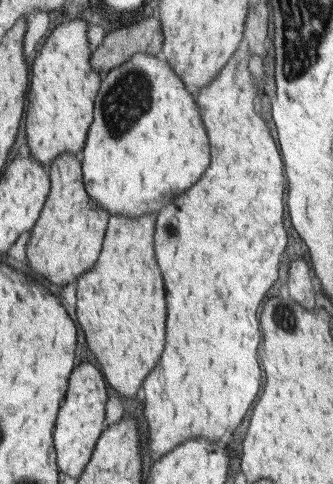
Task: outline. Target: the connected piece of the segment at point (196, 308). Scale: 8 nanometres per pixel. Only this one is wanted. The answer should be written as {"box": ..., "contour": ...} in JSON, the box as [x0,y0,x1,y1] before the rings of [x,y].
{"box":[144,48,288,462],"contour":[[[238,48],[232,58],[226,62],[222,70],[217,76],[212,78],[212,82],[208,82],[202,90],[199,91],[197,103],[199,112],[203,117],[203,123],[207,127],[208,142],[211,143],[211,159],[212,167],[208,167],[208,175],[204,175],[204,179],[200,179],[200,183],[196,182],[192,189],[184,191],[182,195],[170,200],[170,202],[162,206],[156,219],[155,226],[155,253],[158,259],[160,271],[163,272],[164,283],[167,288],[168,299],[168,343],[164,346],[163,357],[160,362],[156,362],[156,369],[152,368],[150,374],[144,379],[144,417],[148,423],[148,453],[153,462],[159,460],[168,454],[174,446],[188,440],[188,438],[208,438],[210,442],[220,440],[226,431],[235,431],[241,423],[244,415],[248,411],[248,407],[252,405],[258,391],[260,391],[260,382],[262,381],[262,373],[258,364],[258,345],[263,339],[261,327],[256,317],[256,311],[260,307],[259,303],[264,299],[266,291],[274,285],[278,279],[278,269],[280,269],[280,257],[286,251],[288,245],[288,235],[282,223],[284,217],[284,189],[286,189],[286,176],[284,176],[284,163],[282,163],[282,155],[280,149],[274,141],[274,137],[270,135],[270,129],[266,126],[266,121],[254,111],[259,105],[257,100],[258,89],[254,77],[248,70],[248,61],[250,56],[246,51]]]}

